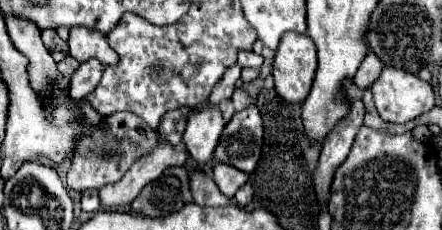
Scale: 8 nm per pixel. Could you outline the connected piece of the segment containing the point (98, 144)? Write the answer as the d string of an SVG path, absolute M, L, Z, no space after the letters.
M118 111L104 117L102 127L94 131L94 135L86 135L80 139L74 151L74 159L68 171L68 187L76 191L100 189L108 183L116 183L124 177L124 173L146 153L150 153L158 145L158 133L146 125L144 119L130 111Z

